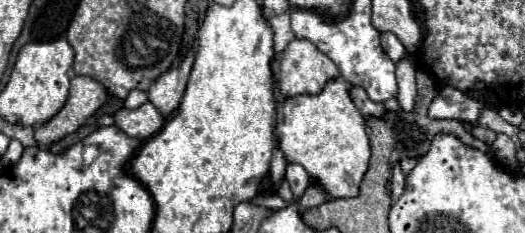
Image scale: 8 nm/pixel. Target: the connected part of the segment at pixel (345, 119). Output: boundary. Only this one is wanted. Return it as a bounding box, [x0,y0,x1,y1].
[277,78,369,198]

